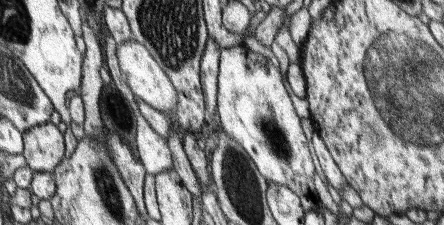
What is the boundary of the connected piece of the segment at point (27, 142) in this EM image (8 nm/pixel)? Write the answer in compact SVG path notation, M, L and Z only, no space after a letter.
M43 123L35 125L21 135L23 157L27 167L37 173L51 173L63 159L63 139L57 125Z

